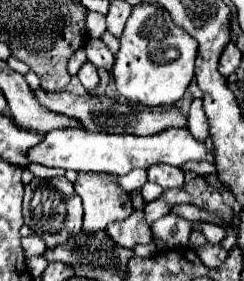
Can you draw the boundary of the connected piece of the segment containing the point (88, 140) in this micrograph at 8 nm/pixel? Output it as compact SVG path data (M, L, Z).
M58 128L44 136L44 140L30 150L30 162L38 162L50 168L64 168L76 172L104 172L124 176L132 168L150 168L154 164L182 166L190 160L210 160L212 152L206 144L192 138L186 128L164 130L154 136L128 136L128 134L106 134L106 132L88 132L84 128Z

